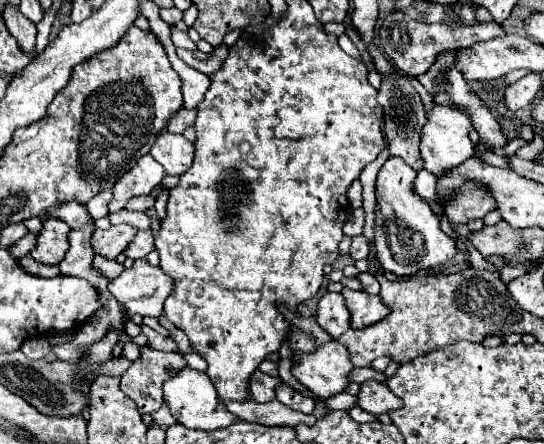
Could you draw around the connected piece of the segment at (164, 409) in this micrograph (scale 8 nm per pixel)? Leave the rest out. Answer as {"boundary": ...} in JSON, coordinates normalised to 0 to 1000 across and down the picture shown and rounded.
{"boundary":[[[298,908],[298,917],[290,921],[290,926],[283,926],[279,930],[279,953],[283,957],[290,957],[290,962],[313,962],[313,957],[320,957],[324,948],[320,948],[320,939],[313,935],[313,921],[309,921],[309,912],[305,908]]]}

